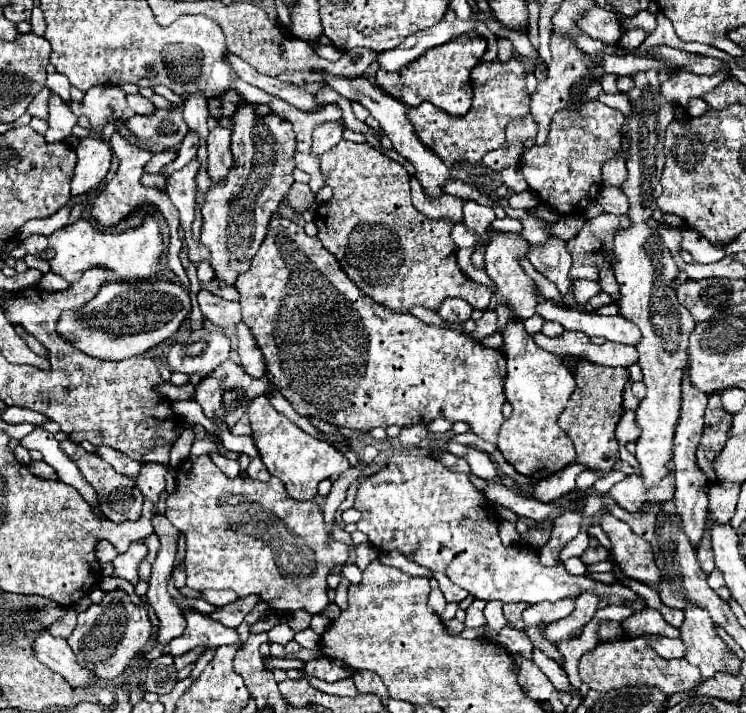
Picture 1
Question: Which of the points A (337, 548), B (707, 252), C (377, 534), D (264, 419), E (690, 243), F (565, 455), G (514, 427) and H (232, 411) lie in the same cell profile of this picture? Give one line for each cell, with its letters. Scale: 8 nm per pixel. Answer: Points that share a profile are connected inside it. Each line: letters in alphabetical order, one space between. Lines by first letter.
A
B E
C
D
F G
H

